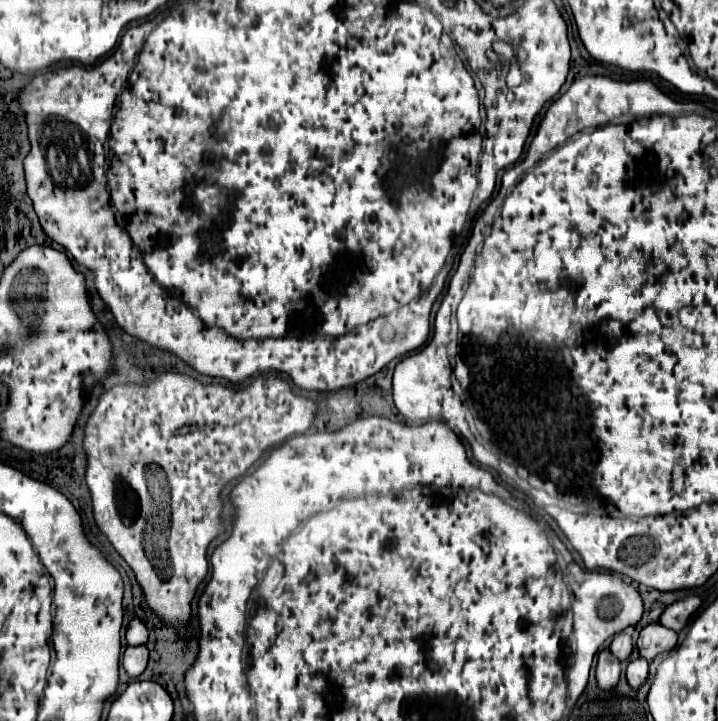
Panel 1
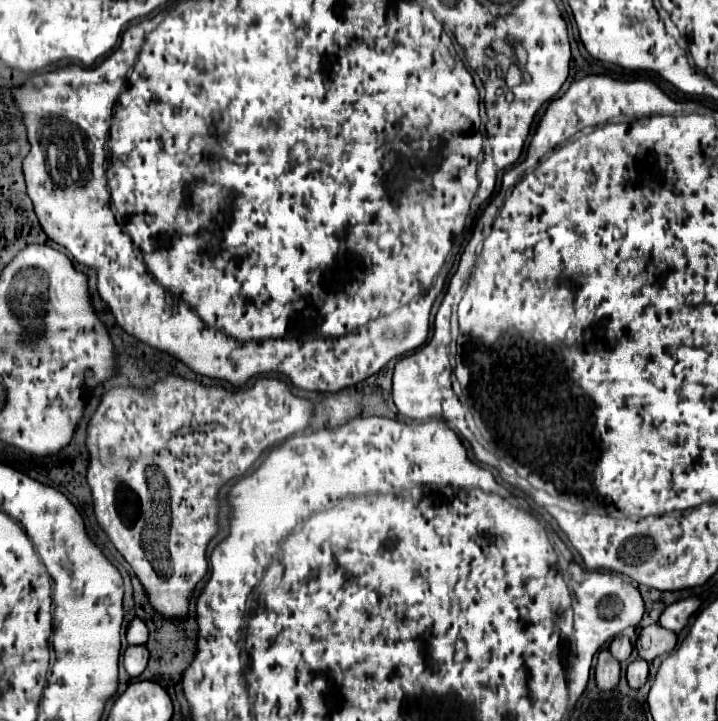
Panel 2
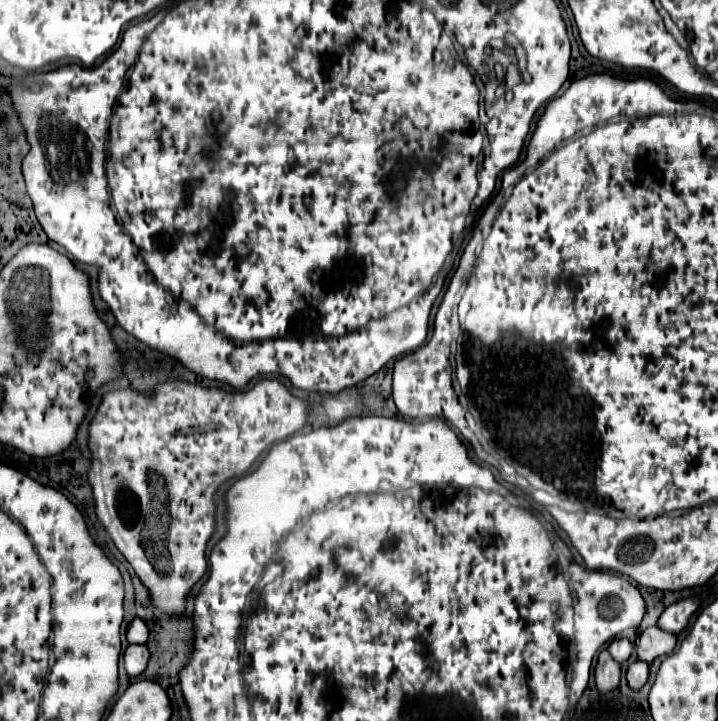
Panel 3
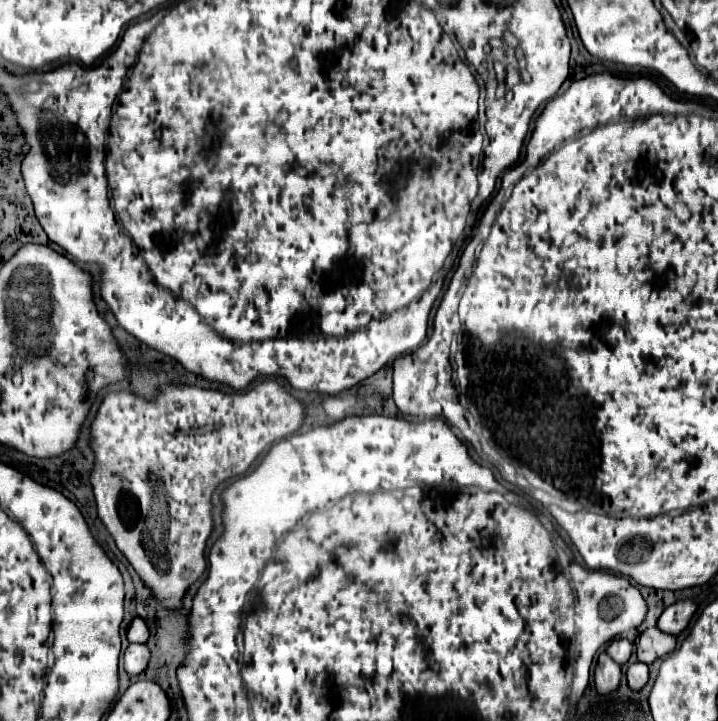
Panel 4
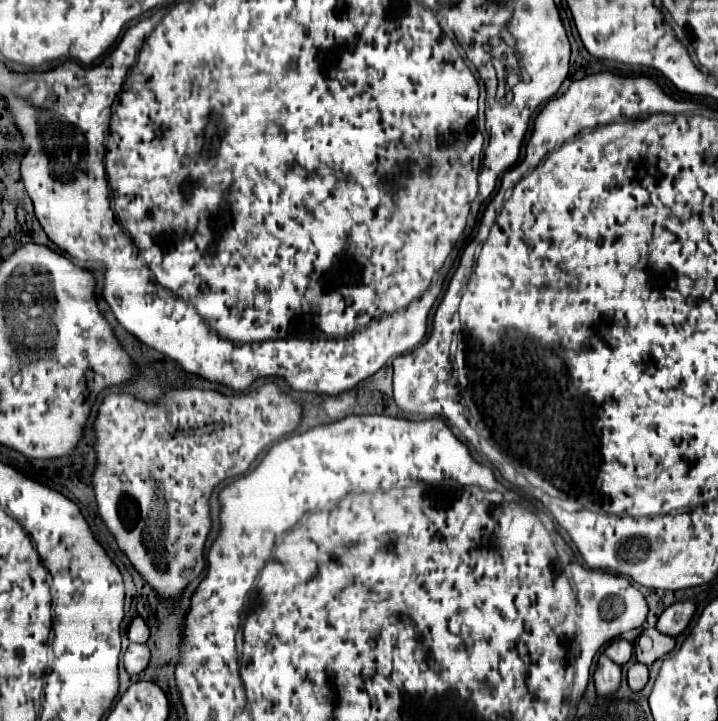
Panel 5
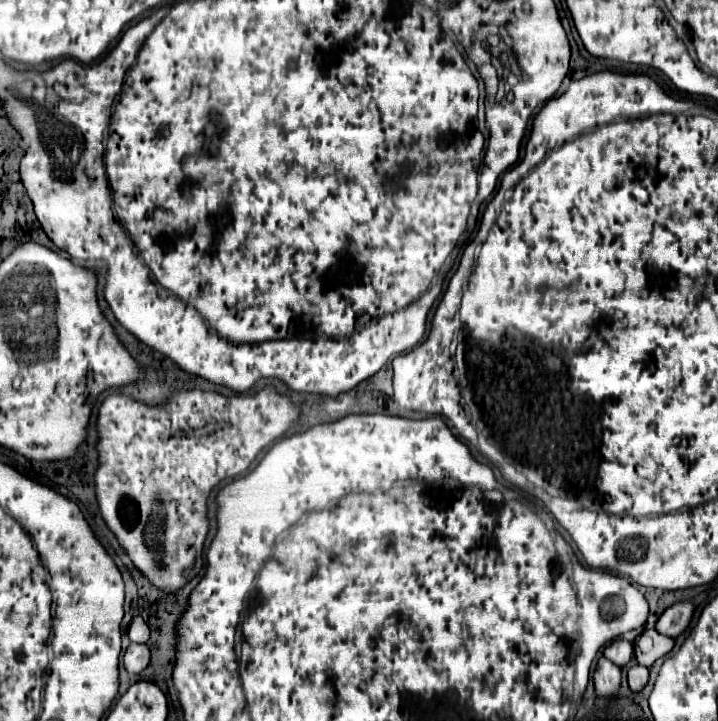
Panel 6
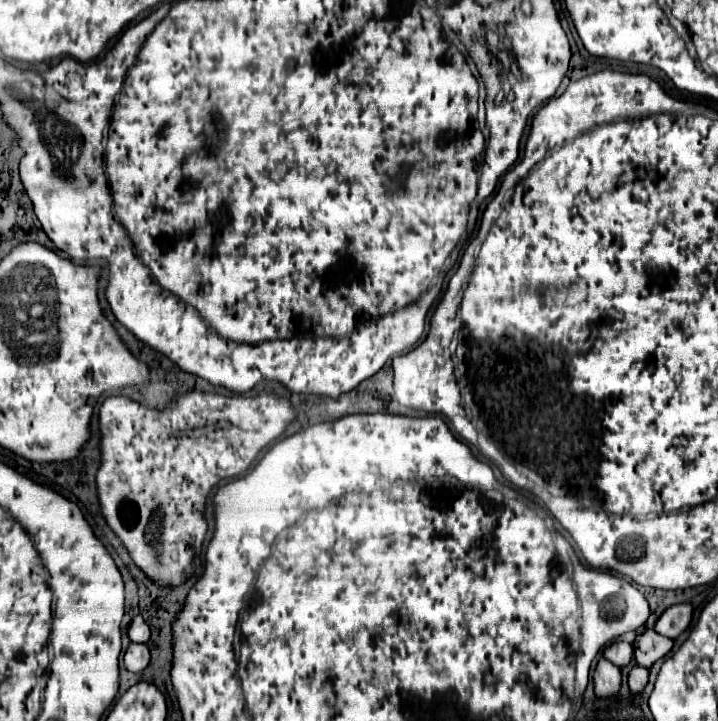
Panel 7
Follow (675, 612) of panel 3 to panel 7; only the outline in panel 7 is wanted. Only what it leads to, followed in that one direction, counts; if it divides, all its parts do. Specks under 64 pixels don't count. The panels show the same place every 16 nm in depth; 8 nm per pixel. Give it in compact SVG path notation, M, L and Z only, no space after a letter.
M674 604L658 618L654 630L666 638L676 640L690 626L690 620L692 620L692 606L690 604Z

